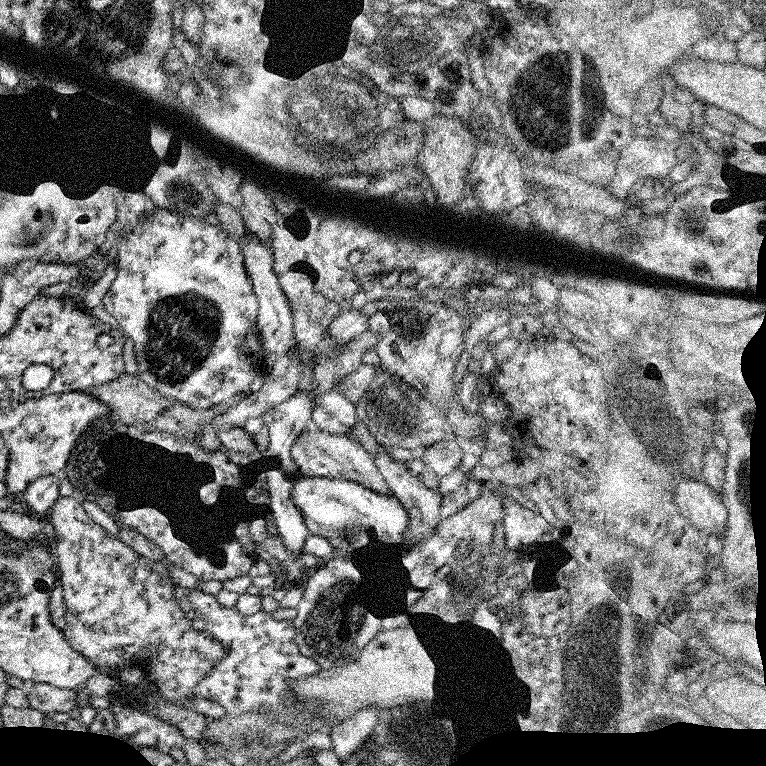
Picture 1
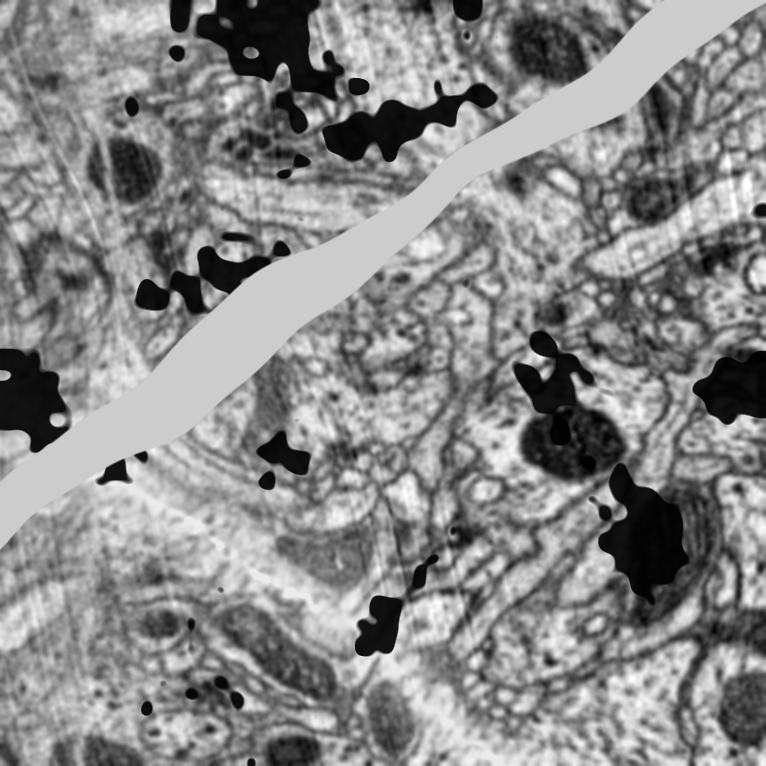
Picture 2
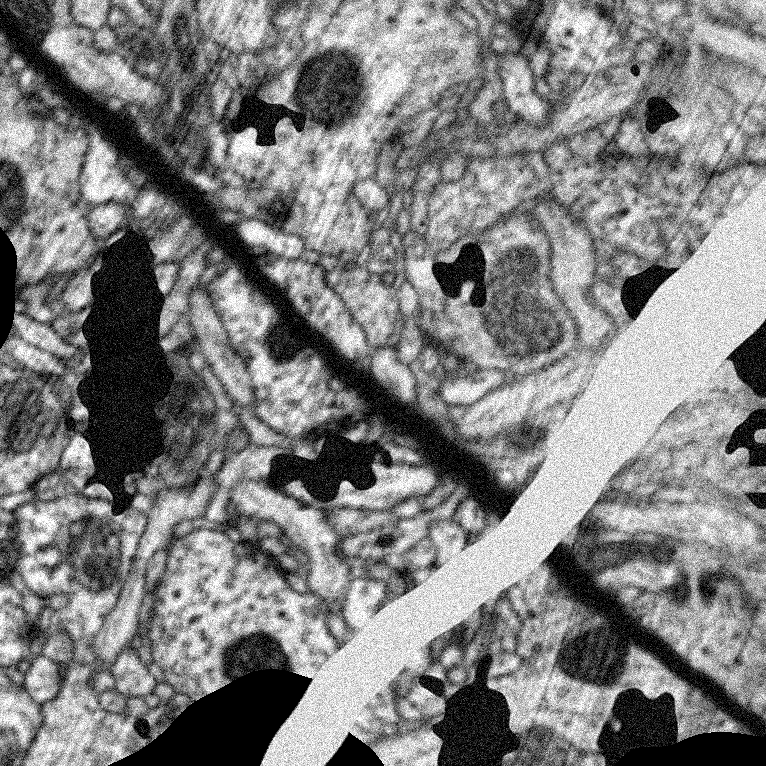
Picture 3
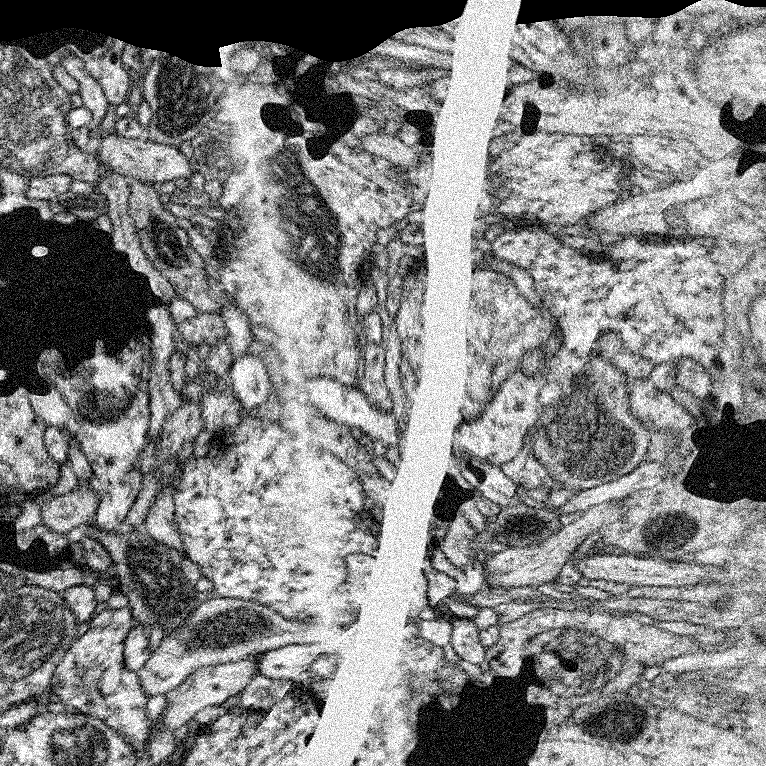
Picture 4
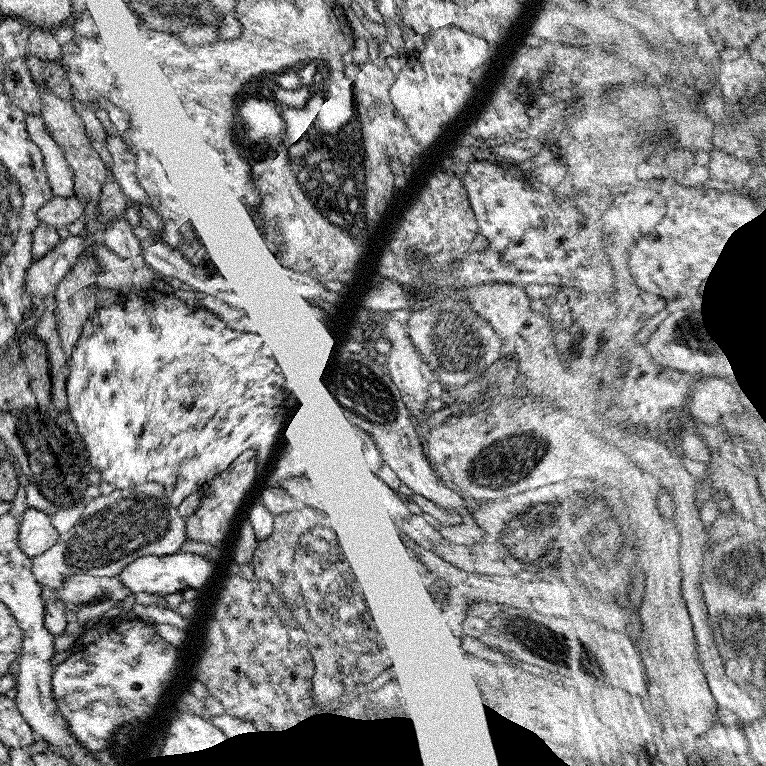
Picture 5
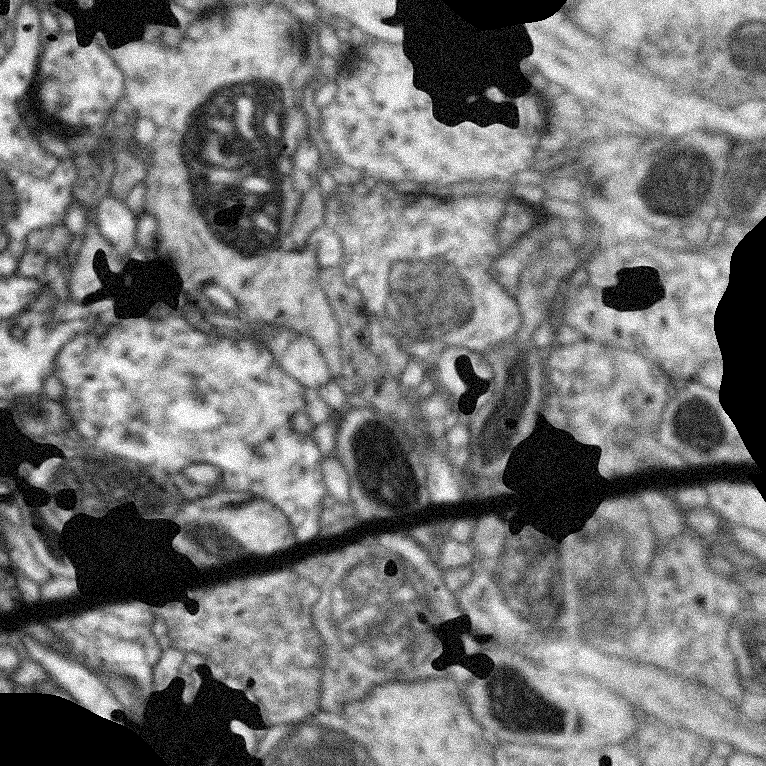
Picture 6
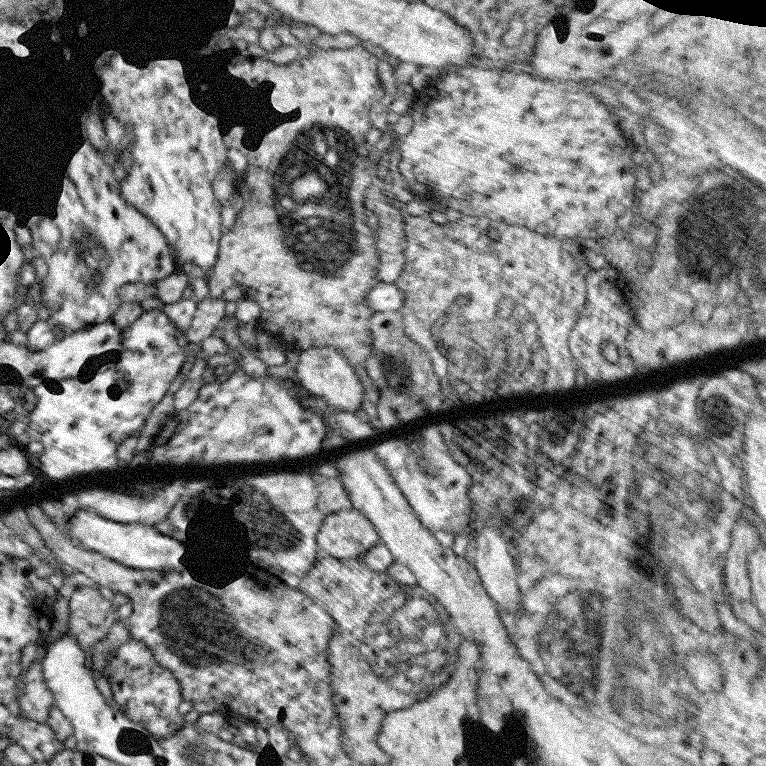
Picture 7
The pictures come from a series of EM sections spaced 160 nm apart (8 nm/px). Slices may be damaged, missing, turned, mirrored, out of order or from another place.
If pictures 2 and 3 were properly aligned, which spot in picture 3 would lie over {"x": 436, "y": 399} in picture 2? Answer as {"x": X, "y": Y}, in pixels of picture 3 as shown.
{"x": 363, "y": 309}

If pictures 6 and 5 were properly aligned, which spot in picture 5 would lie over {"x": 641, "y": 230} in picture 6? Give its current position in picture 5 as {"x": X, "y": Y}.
{"x": 624, "y": 182}

